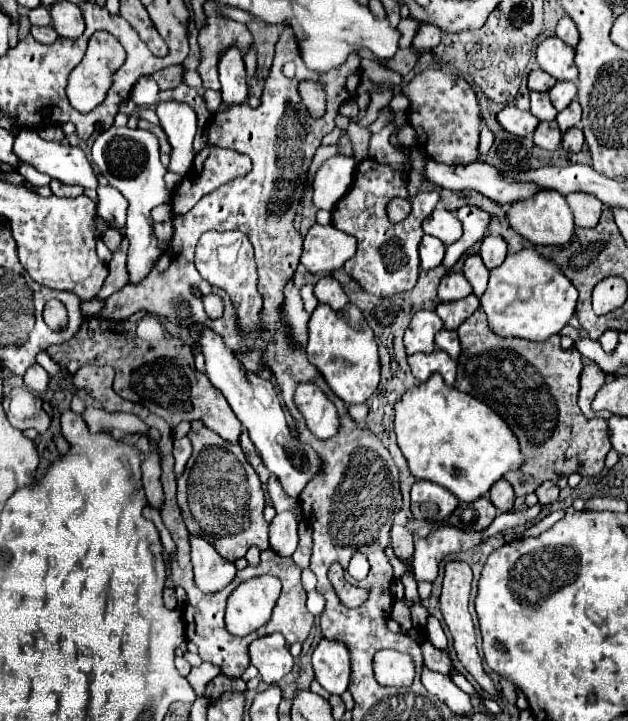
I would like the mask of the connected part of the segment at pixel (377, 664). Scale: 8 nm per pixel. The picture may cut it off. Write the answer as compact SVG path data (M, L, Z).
M380 650L374 656L374 674L382 686L412 686L414 662L408 654L396 650Z

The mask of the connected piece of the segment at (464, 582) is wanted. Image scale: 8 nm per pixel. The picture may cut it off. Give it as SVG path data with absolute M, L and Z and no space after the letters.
M448 562L446 564L446 576L444 576L444 584L442 584L442 596L440 596L440 610L442 616L450 628L450 634L454 638L454 650L458 654L458 660L464 664L464 668L474 676L474 680L480 684L480 688L484 692L488 692L490 696L498 696L498 690L492 682L492 678L484 672L482 668L482 660L476 648L476 632L474 632L474 622L472 622L472 614L468 610L468 598L470 598L470 590L472 590L472 570L466 562Z

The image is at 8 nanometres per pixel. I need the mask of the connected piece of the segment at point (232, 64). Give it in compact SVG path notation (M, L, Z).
M230 48L222 54L220 64L220 84L222 84L222 102L228 106L240 106L248 100L248 84L242 52L238 48Z

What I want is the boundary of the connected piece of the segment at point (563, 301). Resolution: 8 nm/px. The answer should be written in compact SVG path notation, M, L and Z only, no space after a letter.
M492 234L482 240L480 256L486 268L490 268L490 282L480 298L480 308L486 314L494 334L504 338L546 342L546 338L558 334L570 322L576 308L578 290L552 260L542 258L534 250L520 250L506 256L504 238Z

